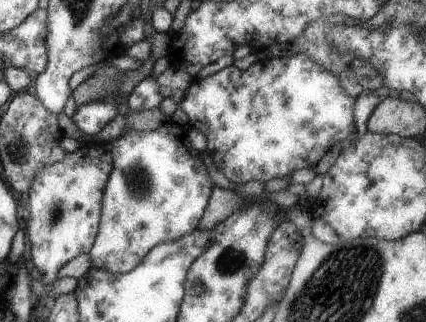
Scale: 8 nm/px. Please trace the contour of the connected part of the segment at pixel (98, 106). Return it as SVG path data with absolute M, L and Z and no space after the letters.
M91 101L78 106L71 120L83 134L95 136L104 126L107 126L118 112L115 105L109 101Z

